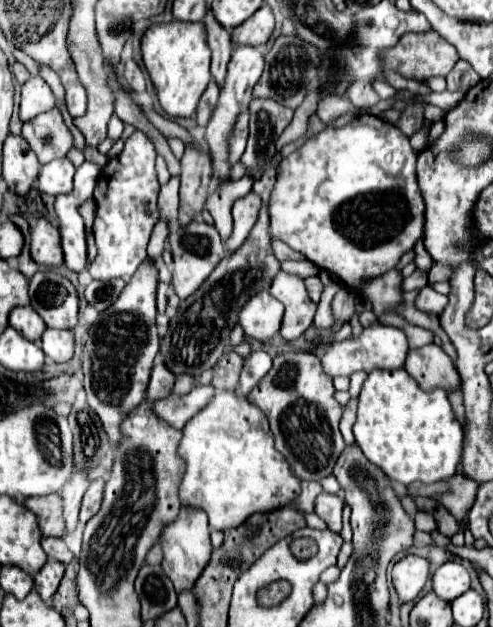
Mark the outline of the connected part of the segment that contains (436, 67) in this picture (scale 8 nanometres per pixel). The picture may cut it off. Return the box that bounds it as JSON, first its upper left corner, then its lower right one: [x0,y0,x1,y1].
[382,30,460,80]

